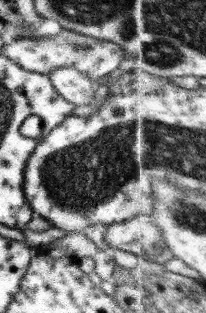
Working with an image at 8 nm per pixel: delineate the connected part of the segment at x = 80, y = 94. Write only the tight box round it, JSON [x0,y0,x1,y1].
[49,67,96,106]

